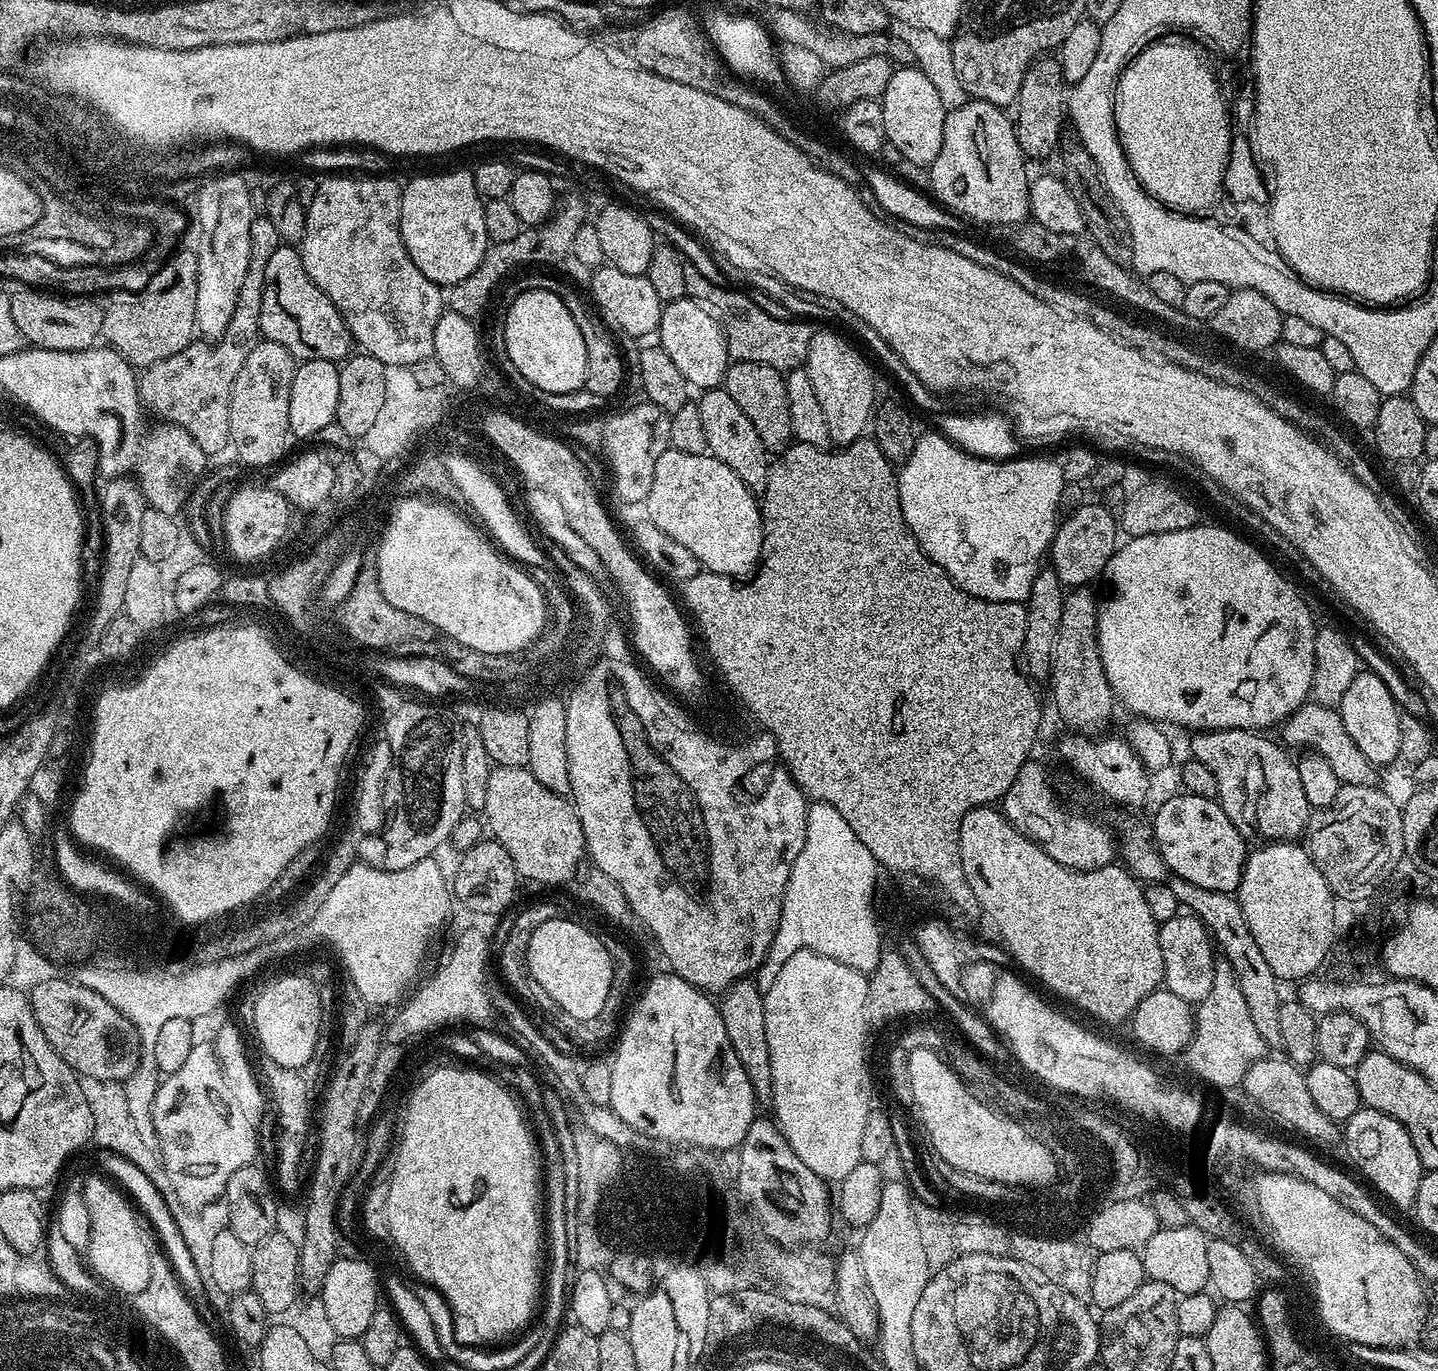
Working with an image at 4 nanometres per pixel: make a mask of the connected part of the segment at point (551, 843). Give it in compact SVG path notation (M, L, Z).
M496 766L491 769L489 782L487 783L486 804L483 808L482 816L486 821L486 828L490 833L491 839L499 842L506 850L506 854L510 854L510 858L514 858L516 871L523 879L525 876L526 879L533 880L536 884L564 884L579 870L580 863L585 863L586 849L584 846L584 835L582 834L582 822L578 822L578 814L576 813L575 807L565 797L546 790L546 786L542 786L542 782L538 782L538 778L534 778L532 771L529 771L527 768Z

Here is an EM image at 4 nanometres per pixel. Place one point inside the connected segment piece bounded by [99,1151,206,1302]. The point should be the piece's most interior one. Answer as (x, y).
(191, 1277)

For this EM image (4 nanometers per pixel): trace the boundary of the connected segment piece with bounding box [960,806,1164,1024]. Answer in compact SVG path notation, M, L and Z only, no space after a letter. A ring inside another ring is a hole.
M996 806L975 808L966 814L966 818L962 818L960 857L962 858L962 870L966 874L966 882L970 882L970 890L974 890L974 898L978 898L981 913L985 917L988 915L992 919L993 926L1000 931L1000 936L1004 939L1000 940L1009 957L1013 961L1017 960L1030 975L1037 976L1054 995L1069 1000L1074 1007L1081 1008L1082 1011L1089 1012L1090 1015L1097 1016L1098 1019L1105 1020L1108 1024L1116 1024L1119 1020L1127 1021L1142 1002L1142 998L1146 998L1163 985L1164 963L1160 945L1160 924L1154 918L1154 914L1146 902L1141 881L1136 879L1126 867L1113 862L1089 872L1070 870L1058 862L1054 862L1054 858L1050 858L1046 854L1046 850L1042 850L1033 840L1023 836L1004 816L1003 811Z

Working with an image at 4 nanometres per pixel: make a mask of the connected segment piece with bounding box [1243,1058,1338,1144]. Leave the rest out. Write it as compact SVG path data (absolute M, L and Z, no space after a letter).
M1265 1058L1254 1062L1254 1066L1250 1066L1250 1070L1246 1070L1244 1075L1245 1088L1267 1109L1267 1119L1288 1132L1301 1132L1306 1139L1313 1140L1316 1144L1328 1144L1335 1136L1337 1139L1337 1121L1326 1118L1326 1114L1322 1114L1322 1110L1314 1106L1314 1098L1310 1098L1310 1090L1306 1090L1304 1072L1291 1060L1279 1059Z

